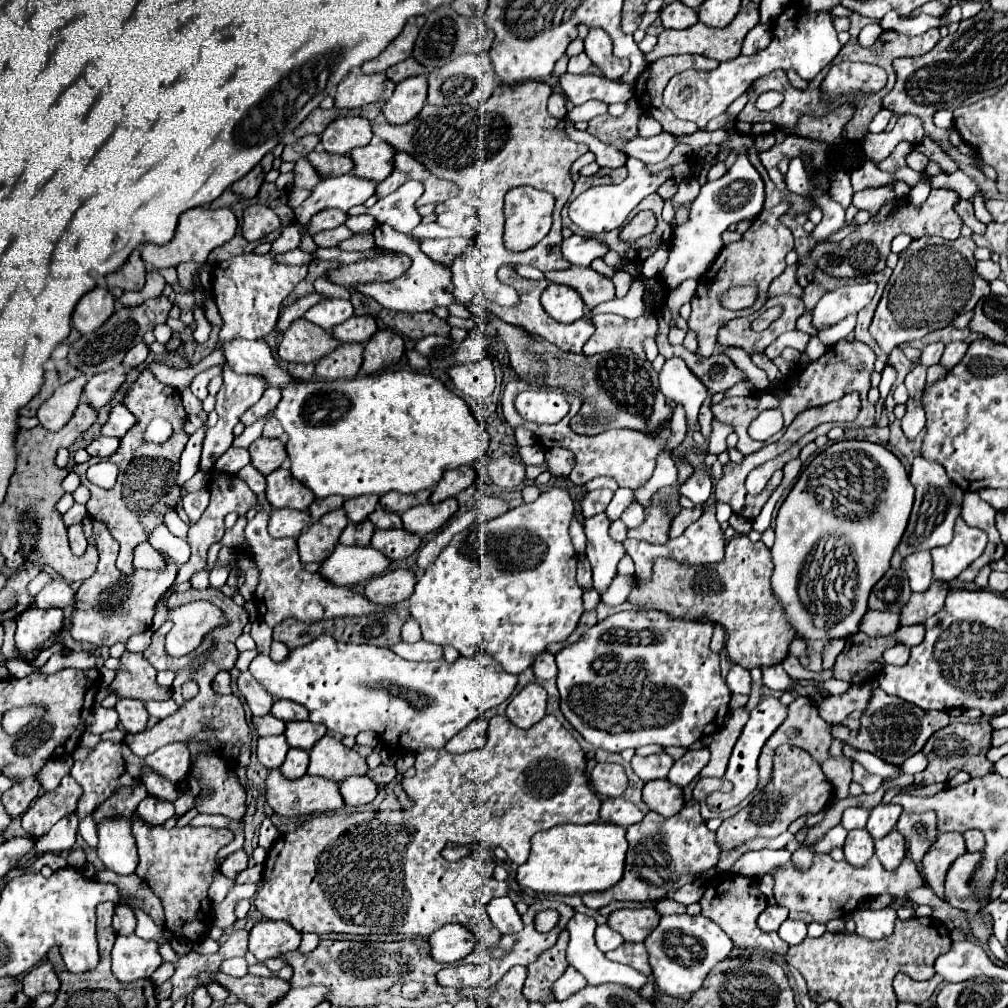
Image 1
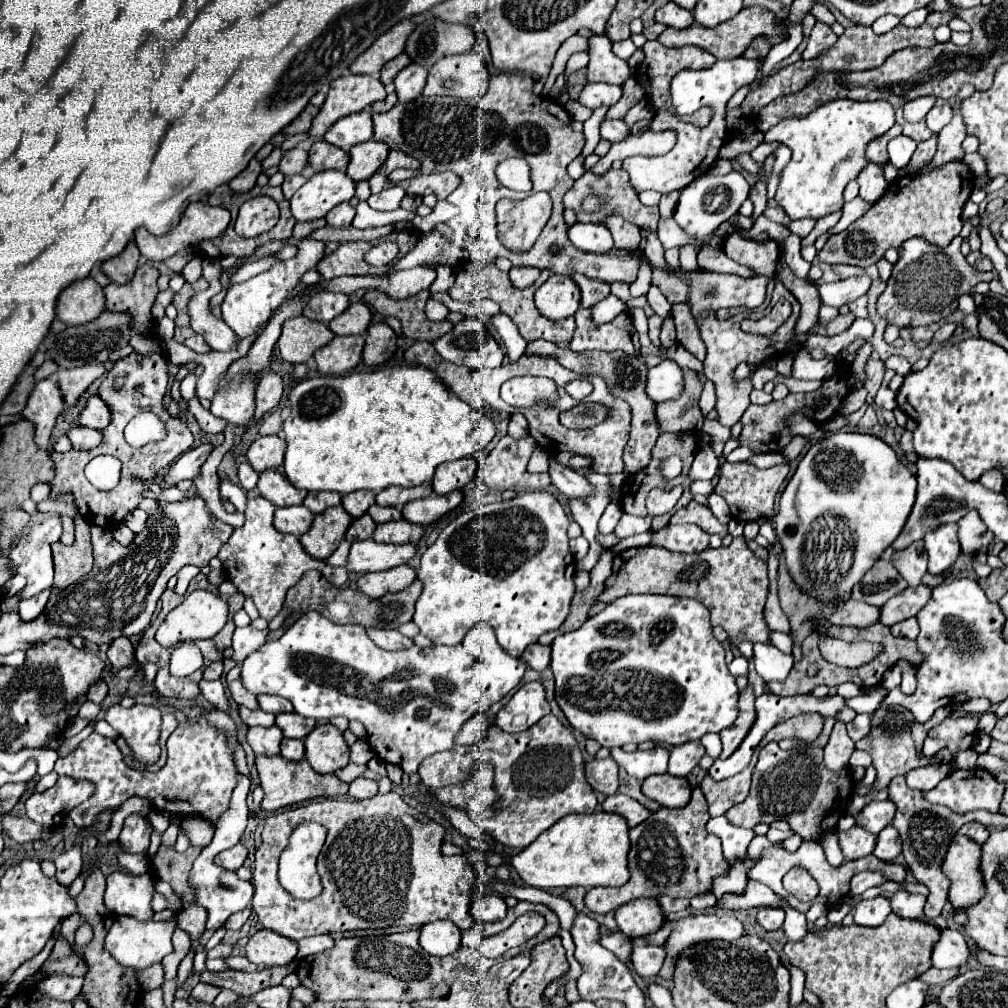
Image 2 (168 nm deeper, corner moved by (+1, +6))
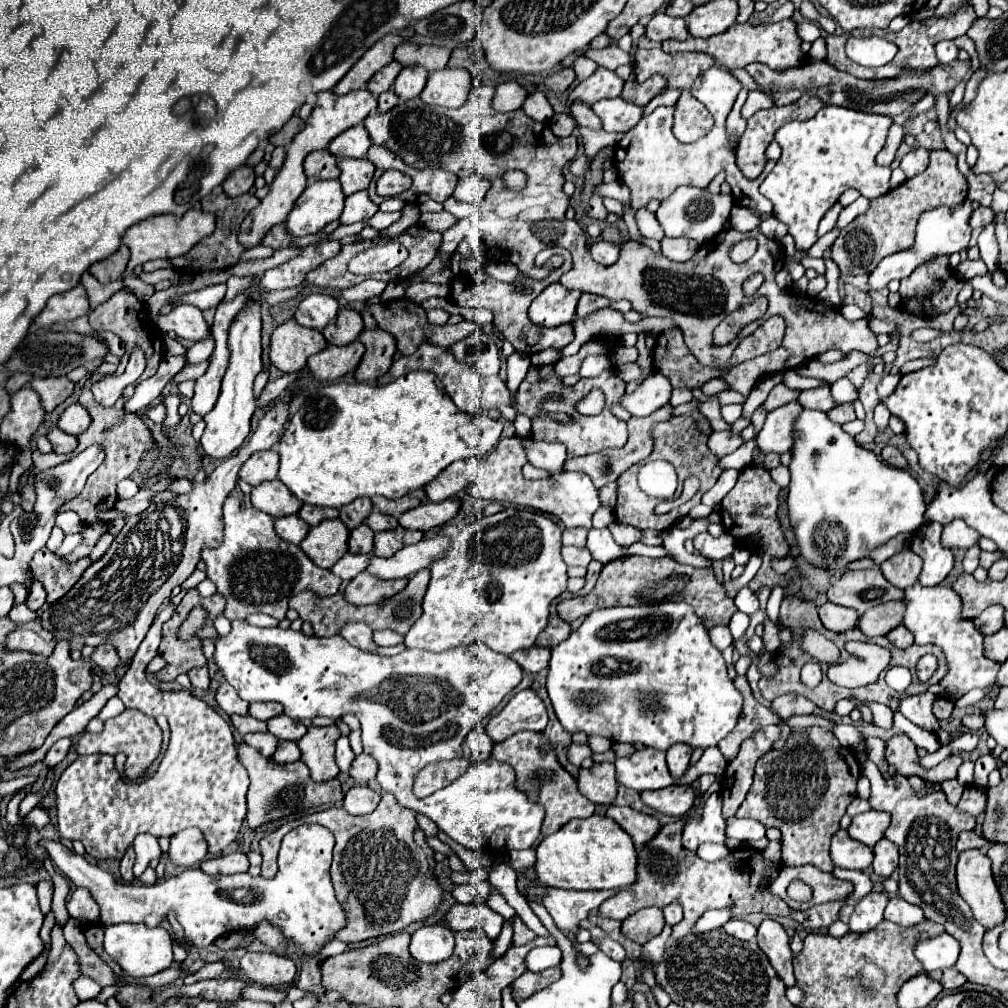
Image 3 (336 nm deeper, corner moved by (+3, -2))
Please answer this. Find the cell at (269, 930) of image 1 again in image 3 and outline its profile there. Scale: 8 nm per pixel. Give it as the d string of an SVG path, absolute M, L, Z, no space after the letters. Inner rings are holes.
M246 952L240 958L240 968L250 982L268 988L280 984L292 984L296 976L296 964L292 958L276 956L270 952Z

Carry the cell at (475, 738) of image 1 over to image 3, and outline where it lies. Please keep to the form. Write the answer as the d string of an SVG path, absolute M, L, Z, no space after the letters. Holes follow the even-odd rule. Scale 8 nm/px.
M478 724L476 728L470 730L468 738L466 738L470 752L472 752L472 760L488 760L492 756L492 746L494 742L488 738L486 730L482 724Z

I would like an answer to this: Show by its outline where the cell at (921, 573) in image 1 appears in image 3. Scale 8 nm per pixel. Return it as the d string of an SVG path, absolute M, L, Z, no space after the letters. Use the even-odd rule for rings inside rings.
M902 550L896 556L882 562L880 570L892 586L904 590L918 580L920 570L922 570L922 562L920 562L920 556L912 554L912 550Z

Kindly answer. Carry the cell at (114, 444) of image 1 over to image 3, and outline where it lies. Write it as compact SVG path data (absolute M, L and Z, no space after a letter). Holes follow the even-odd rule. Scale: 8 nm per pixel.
M50 428L50 432L46 434L48 442L52 444L52 450L56 454L66 454L66 452L72 452L78 444L78 438L76 436L70 436L70 434L64 434L62 430L58 428Z

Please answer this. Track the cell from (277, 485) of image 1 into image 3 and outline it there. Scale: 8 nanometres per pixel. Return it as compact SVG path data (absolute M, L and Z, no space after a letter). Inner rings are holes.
M272 480L252 488L252 504L272 518L296 514L302 506L302 502L280 480Z

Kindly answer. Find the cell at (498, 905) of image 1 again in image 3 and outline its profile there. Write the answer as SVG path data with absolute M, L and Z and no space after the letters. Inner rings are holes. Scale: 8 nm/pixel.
M454 904L446 916L444 922L450 930L460 932L460 930L470 930L470 928L484 928L486 936L490 940L496 940L500 936L504 918L490 910L488 906L480 904Z

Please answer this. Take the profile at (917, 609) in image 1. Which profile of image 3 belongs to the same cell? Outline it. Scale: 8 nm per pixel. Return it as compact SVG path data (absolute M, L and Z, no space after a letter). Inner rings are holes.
M894 600L880 606L874 606L860 614L856 628L860 628L866 636L886 636L890 630L894 630L904 614L904 602Z

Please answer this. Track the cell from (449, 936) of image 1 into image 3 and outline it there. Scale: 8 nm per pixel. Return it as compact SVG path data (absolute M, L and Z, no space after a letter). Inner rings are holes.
M444 924L422 926L412 934L410 954L418 962L436 964L446 960L454 950L454 932Z

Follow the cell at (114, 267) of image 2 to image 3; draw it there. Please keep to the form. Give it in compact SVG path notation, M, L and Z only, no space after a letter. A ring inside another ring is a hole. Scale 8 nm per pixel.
M122 244L122 246L118 246L118 250L116 250L112 256L108 256L108 258L104 258L104 260L92 264L92 266L88 268L88 272L90 272L98 282L108 284L108 282L118 280L118 278L122 276L122 272L126 270L126 264L128 264L128 256L130 256L130 250L128 250L128 246Z

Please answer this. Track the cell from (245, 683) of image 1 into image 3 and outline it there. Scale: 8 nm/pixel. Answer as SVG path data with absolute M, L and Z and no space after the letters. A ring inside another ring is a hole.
M222 682L218 686L216 692L216 702L218 706L226 712L226 714L248 714L248 702L244 702L242 698L238 698L236 690L232 690L232 686L228 686L228 682Z

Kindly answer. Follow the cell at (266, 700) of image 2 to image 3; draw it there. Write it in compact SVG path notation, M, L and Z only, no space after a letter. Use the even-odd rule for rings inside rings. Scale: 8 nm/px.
M252 702L250 714L256 720L270 720L270 718L282 714L282 706L280 706L280 702Z

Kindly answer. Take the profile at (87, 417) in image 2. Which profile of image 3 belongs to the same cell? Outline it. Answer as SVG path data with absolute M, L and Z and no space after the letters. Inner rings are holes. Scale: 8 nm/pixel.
M72 404L60 414L58 428L64 430L66 434L78 436L78 434L84 432L84 428L88 428L88 422L90 422L90 414L84 410L84 406Z

